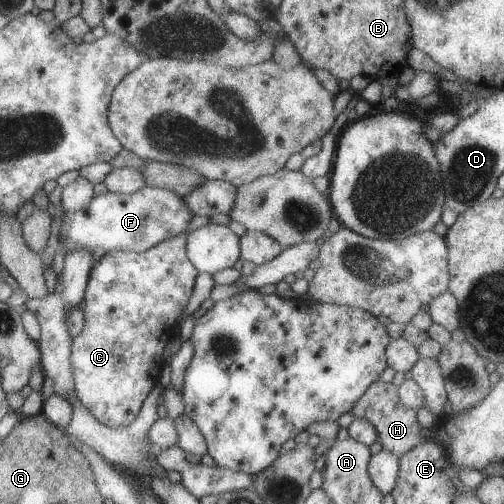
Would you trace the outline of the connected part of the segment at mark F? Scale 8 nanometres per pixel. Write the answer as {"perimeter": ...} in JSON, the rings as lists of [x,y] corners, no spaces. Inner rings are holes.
{"perimeter":[[[145,187],[133,194],[105,192],[93,196],[83,210],[64,211],[58,232],[58,244],[65,252],[101,248],[103,252],[127,250],[143,252],[168,238],[186,234],[193,217],[183,198],[167,188]]]}

